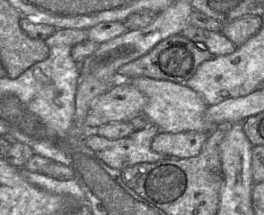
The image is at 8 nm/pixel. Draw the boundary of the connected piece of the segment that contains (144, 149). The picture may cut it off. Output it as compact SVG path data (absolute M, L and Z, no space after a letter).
M151 124L116 140L88 132L84 141L106 165L121 171L139 163L154 163L166 158L151 148L152 141L159 132L159 128Z

